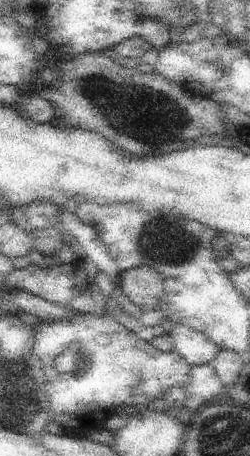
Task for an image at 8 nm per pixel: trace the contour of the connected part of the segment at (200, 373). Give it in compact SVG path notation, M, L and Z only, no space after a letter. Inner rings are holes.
M212 363L193 366L191 379L185 390L187 394L185 400L186 408L190 412L196 412L206 402L210 402L212 398L216 398L218 394L225 391L226 387L222 384L220 378L218 378Z

